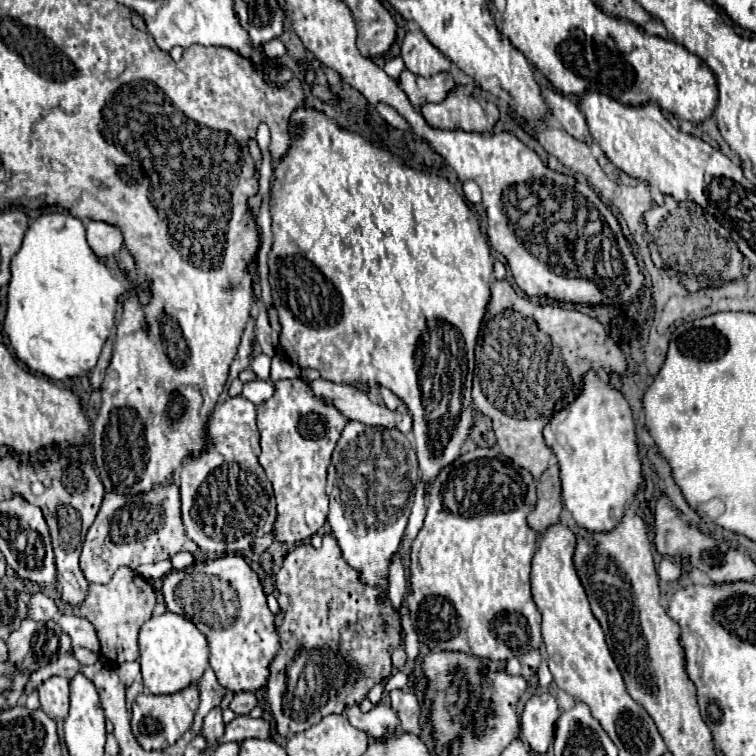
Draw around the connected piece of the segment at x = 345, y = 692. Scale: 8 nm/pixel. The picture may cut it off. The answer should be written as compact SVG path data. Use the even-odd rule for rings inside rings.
M324 534L324 544L318 550L310 544L290 550L276 574L276 588L288 596L290 604L284 612L284 622L278 628L280 652L270 664L266 690L270 712L276 722L276 734L288 738L308 730L328 714L342 714L344 708L352 704L360 706L366 694L392 674L390 656L402 644L402 626L400 614L394 610L390 598L384 596L384 604L380 604L380 592L368 588L368 584L356 576L356 570L344 560L332 534Z

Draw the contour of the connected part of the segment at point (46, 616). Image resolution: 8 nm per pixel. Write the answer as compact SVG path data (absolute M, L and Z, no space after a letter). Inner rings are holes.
M34 594L30 598L30 618L32 620L54 620L58 616L58 606L52 598L44 594Z

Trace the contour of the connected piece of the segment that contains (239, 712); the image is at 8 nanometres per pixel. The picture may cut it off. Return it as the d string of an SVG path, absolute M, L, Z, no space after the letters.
M240 692L240 694L234 694L232 702L230 702L230 710L236 714L236 716L244 716L244 714L250 714L252 708L258 706L258 700L254 696L254 692Z

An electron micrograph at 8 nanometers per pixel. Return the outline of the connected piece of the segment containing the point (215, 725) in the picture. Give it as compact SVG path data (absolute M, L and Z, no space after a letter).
M212 708L210 714L204 718L204 728L202 728L202 736L206 738L206 742L212 746L216 744L216 740L224 734L224 722L222 722L222 708Z

